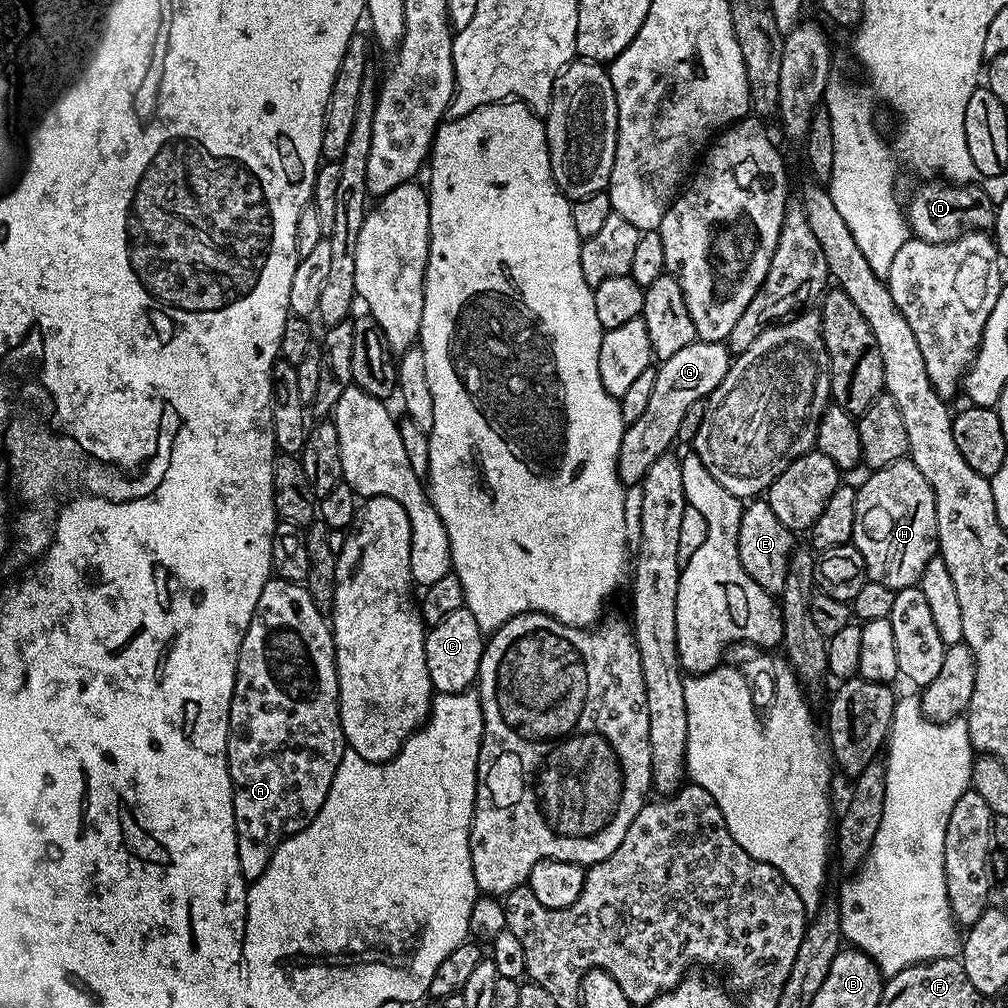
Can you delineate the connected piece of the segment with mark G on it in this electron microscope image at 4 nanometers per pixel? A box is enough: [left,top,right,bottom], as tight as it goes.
[618,339,733,478]

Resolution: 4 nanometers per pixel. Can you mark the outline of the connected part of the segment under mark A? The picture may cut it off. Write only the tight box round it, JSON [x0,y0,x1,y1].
[228,578,346,881]

